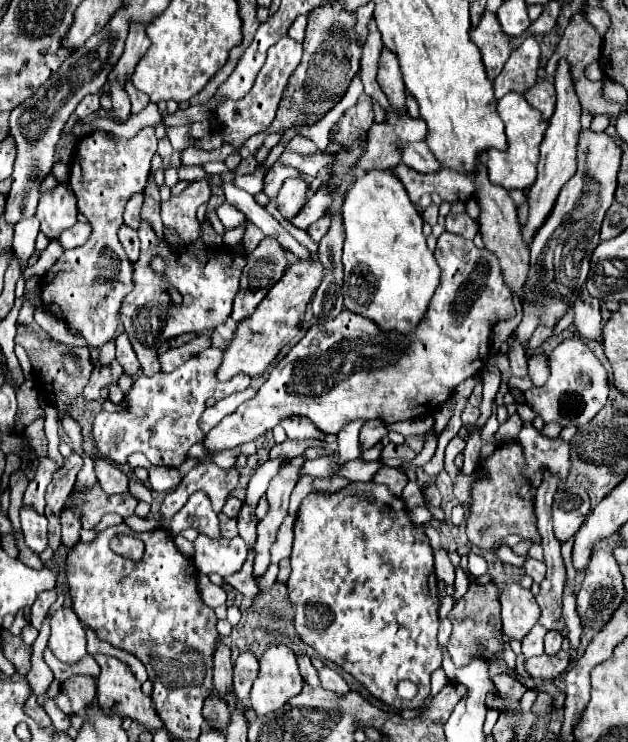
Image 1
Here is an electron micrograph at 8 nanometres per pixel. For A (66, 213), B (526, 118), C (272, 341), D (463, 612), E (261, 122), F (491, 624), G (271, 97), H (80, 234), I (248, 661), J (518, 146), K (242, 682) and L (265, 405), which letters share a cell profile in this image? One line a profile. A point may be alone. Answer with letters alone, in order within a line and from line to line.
A
B J
C
D F
E G
H
I K
L

